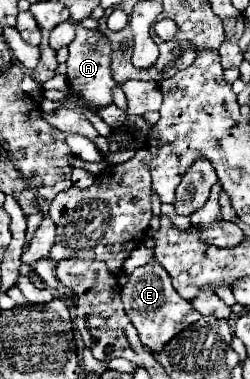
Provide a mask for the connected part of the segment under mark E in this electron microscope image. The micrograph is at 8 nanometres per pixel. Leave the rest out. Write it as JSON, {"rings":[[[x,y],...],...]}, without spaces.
{"rings":[[[154,260],[136,268],[128,276],[128,282],[122,288],[122,302],[128,310],[126,316],[130,318],[130,322],[138,330],[142,344],[154,354],[162,352],[162,348],[176,334],[180,334],[184,328],[188,328],[190,324],[194,324],[200,318],[200,314],[194,310],[194,306],[188,300],[180,298],[180,294],[176,294],[176,290],[172,290],[172,282],[168,278],[168,272]]]}

